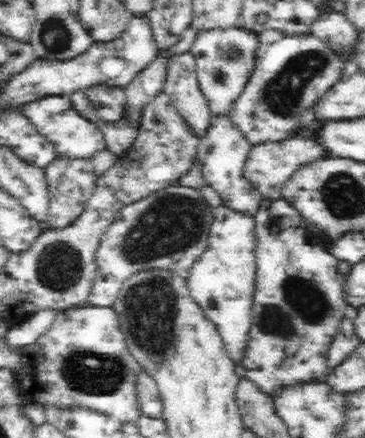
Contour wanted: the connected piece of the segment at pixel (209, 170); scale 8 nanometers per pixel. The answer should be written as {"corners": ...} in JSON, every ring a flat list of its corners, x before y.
{"corners":[[212,116,211,126,207,128,205,136,201,137,196,158,199,158,203,165,207,185,215,188,223,197,223,206,233,207,241,213,251,213,254,216,261,200,242,172,242,166,251,147,249,141,230,125,230,120,226,116]]}

